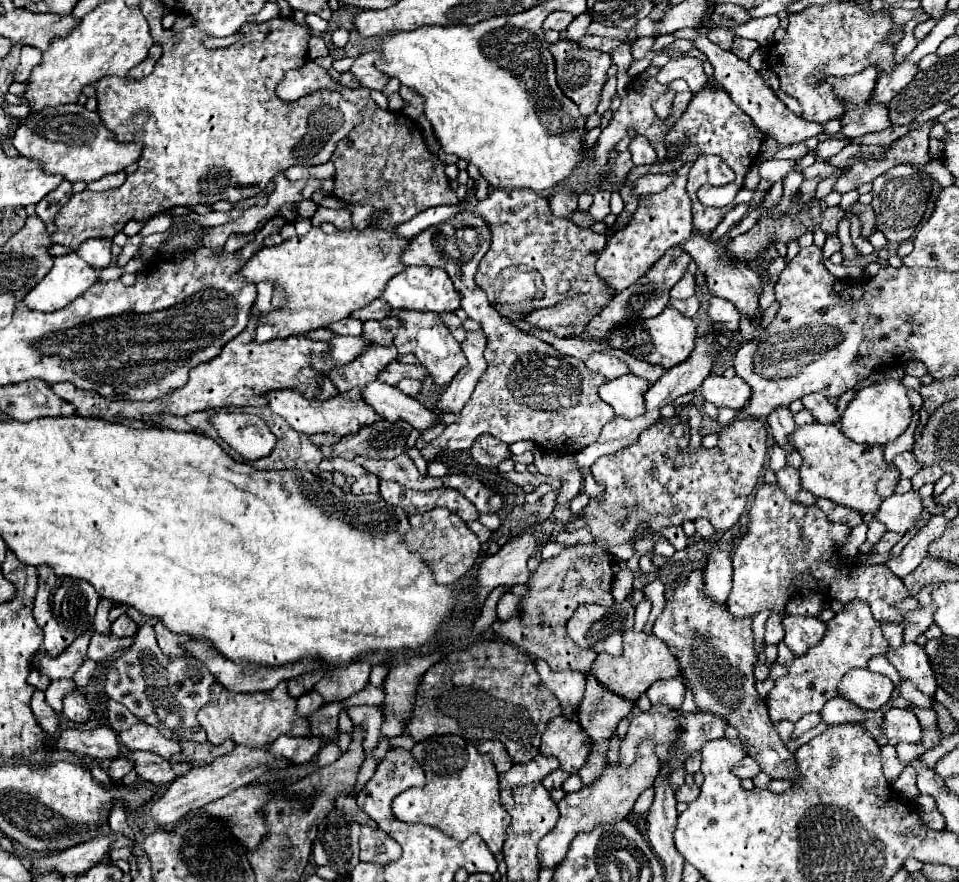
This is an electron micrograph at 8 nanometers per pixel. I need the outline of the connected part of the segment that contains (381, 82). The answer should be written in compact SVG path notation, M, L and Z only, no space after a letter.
M363 52L355 58L353 66L351 66L351 74L361 82L363 88L375 88L375 90L383 90L383 86L387 84L389 76L385 76L383 72L379 72L373 62L379 58L377 52Z

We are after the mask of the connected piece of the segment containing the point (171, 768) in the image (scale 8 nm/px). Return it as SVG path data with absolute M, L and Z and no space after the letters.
M125 752L131 760L135 760L135 770L139 778L155 788L165 788L175 782L179 776L193 770L193 764L187 762L171 762L151 752Z

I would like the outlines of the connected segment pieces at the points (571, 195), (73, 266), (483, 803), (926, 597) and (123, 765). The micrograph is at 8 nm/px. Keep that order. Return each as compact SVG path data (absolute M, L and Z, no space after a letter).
M557 186L551 194L551 210L559 218L569 218L569 214L577 210L577 194L565 186Z
M75 252L55 258L51 272L23 298L27 308L39 312L55 312L81 296L99 272L85 264Z
M431 736L411 748L415 762L429 776L423 788L407 788L395 796L391 808L401 822L437 826L455 840L479 834L493 854L501 852L505 840L505 810L499 802L499 780L491 756L479 754L475 744L463 736Z
M929 584L917 594L917 600L921 604L921 610L907 614L907 628L905 628L905 642L915 642L919 634L923 634L933 624L933 612L935 606L931 602L931 590L935 590L937 584Z
M119 756L119 758L115 758L113 762L111 762L111 766L109 766L109 776L111 776L111 780L115 780L115 782L119 782L127 772L131 772L133 770L133 762L129 760L129 758L125 758L125 756Z

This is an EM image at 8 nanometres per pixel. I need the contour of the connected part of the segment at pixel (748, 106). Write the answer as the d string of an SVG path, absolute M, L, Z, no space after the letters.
M695 34L693 38L693 44L697 50L701 50L707 60L711 62L715 74L713 78L721 84L723 90L729 92L731 100L747 114L751 116L753 124L769 138L773 138L781 148L787 148L795 142L803 142L805 138L811 138L811 136L819 136L823 134L823 126L817 124L817 122L807 122L803 118L797 118L777 96L775 92L765 84L765 80L761 78L761 74L757 70L753 70L745 60L741 60L739 56L735 56L733 52L727 52L723 48L719 48L717 44L713 44L707 34Z

